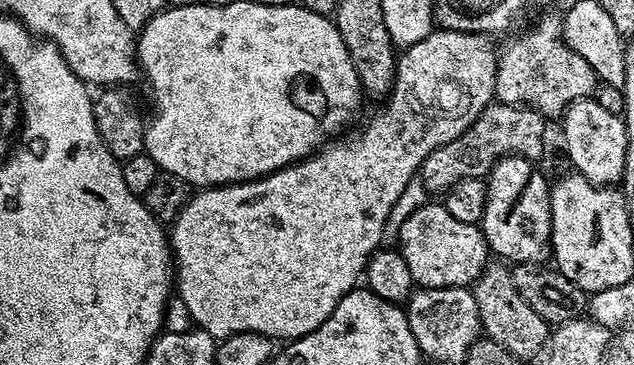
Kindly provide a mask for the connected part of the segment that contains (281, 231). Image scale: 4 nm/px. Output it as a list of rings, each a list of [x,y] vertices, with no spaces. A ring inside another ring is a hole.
[[[433,30],[428,37],[422,38],[420,42],[414,42],[399,53],[396,61],[396,80],[392,84],[392,90],[383,101],[384,108],[378,109],[369,118],[364,133],[356,132],[342,140],[333,139],[325,143],[319,152],[312,153],[308,159],[300,161],[299,164],[290,164],[287,168],[280,168],[277,172],[262,176],[258,180],[245,180],[242,184],[209,186],[197,191],[182,210],[182,214],[178,214],[178,218],[170,225],[170,247],[174,257],[174,288],[178,293],[178,299],[186,302],[186,310],[190,310],[193,325],[201,332],[209,332],[218,342],[239,332],[257,332],[276,342],[291,342],[318,330],[318,326],[322,326],[322,322],[330,318],[340,299],[361,283],[372,253],[381,247],[380,239],[388,232],[390,210],[394,202],[402,198],[402,190],[406,190],[408,183],[419,173],[421,162],[431,152],[438,150],[438,146],[458,138],[458,134],[467,130],[482,114],[482,110],[493,103],[496,95],[498,52],[495,47],[492,49],[492,44],[488,40],[491,39],[487,35],[478,32]]]

